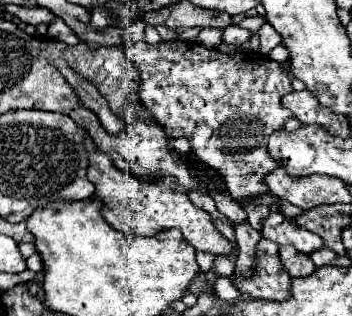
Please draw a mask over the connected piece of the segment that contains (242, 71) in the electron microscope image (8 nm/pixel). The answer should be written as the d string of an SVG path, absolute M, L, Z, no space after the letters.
M161 40L159 44L135 42L125 48L125 58L131 62L131 66L139 70L139 98L143 106L153 112L157 122L163 126L165 134L169 138L187 138L191 142L191 150L195 150L195 154L209 168L213 168L225 178L227 190L249 214L249 224L255 230L261 230L261 220L265 220L265 216L269 214L267 204L257 204L257 196L269 194L269 188L265 188L263 184L263 176L273 168L281 166L279 160L273 160L273 156L269 156L267 140L273 132L283 130L285 122L293 118L293 114L281 104L281 98L293 90L291 78L283 70L283 64L273 62L271 58L261 54L253 56L247 52L239 52L227 56L219 50L209 50L201 44L183 40Z

